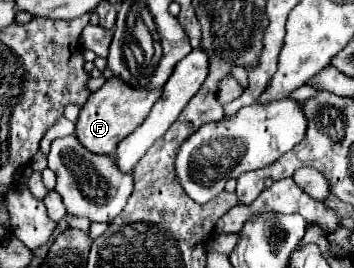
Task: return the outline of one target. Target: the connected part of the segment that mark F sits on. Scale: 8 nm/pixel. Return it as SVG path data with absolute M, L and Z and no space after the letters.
M118 78L106 80L104 86L90 94L86 104L80 108L80 116L76 120L76 138L94 154L114 154L114 146L146 120L160 94L160 90L134 90L124 82L118 82Z

